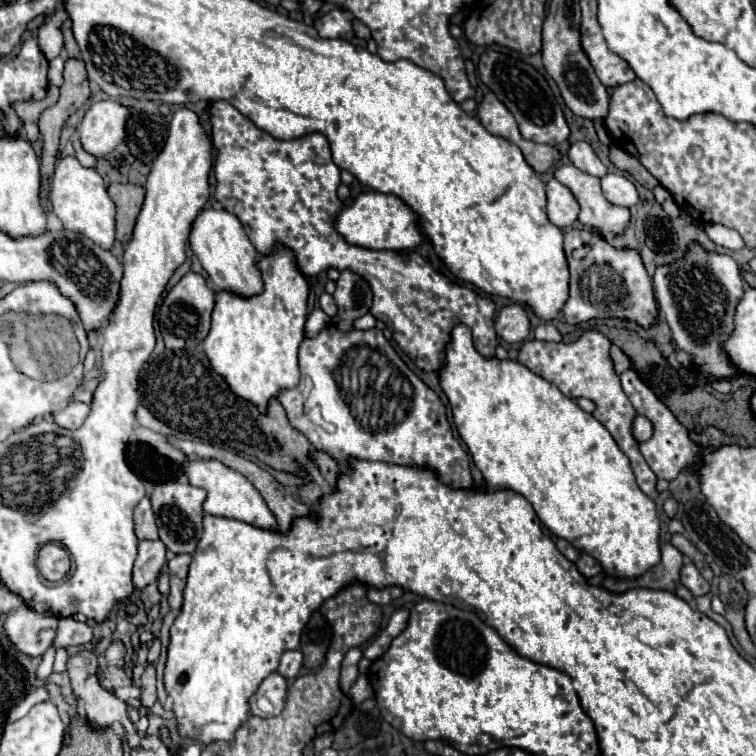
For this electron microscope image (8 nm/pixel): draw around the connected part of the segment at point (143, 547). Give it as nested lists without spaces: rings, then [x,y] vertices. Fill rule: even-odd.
[[[161,540],[139,542],[139,554],[133,566],[133,588],[141,592],[145,586],[153,584],[165,564],[165,550]]]

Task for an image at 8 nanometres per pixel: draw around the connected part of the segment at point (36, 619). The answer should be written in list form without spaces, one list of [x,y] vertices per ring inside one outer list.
[[[21,604],[9,612],[5,620],[5,632],[19,652],[27,656],[41,656],[55,640],[55,624],[59,620],[51,612],[31,612],[27,604]]]

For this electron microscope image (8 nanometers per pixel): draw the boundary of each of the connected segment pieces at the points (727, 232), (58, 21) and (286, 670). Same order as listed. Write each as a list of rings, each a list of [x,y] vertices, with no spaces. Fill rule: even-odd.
[[[709,222],[709,224],[703,224],[703,230],[705,230],[705,234],[707,234],[715,244],[719,244],[719,246],[723,246],[723,248],[729,248],[729,250],[739,250],[739,248],[743,248],[743,238],[741,238],[739,232],[733,230],[733,228],[727,228],[727,226],[723,226],[723,224],[713,224],[713,222]]]
[[[59,8],[59,10],[51,16],[51,20],[49,20],[45,26],[39,28],[37,40],[39,40],[39,46],[41,46],[43,54],[45,54],[49,60],[53,60],[55,56],[63,54],[63,36],[61,36],[59,28],[61,28],[61,24],[63,24],[65,18],[67,18],[65,10]]]
[[[287,650],[281,656],[281,664],[279,664],[277,672],[285,678],[295,678],[301,670],[301,664],[303,664],[303,652],[301,650]]]

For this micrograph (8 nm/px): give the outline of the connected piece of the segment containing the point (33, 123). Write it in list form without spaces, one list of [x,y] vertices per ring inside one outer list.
[[[51,84],[49,92],[47,92],[47,96],[45,96],[43,100],[29,100],[29,102],[15,102],[15,104],[13,104],[13,110],[15,110],[17,116],[21,118],[29,142],[35,142],[35,140],[39,138],[39,128],[37,128],[39,114],[41,114],[45,108],[53,106],[57,100],[59,100],[59,88]]]

